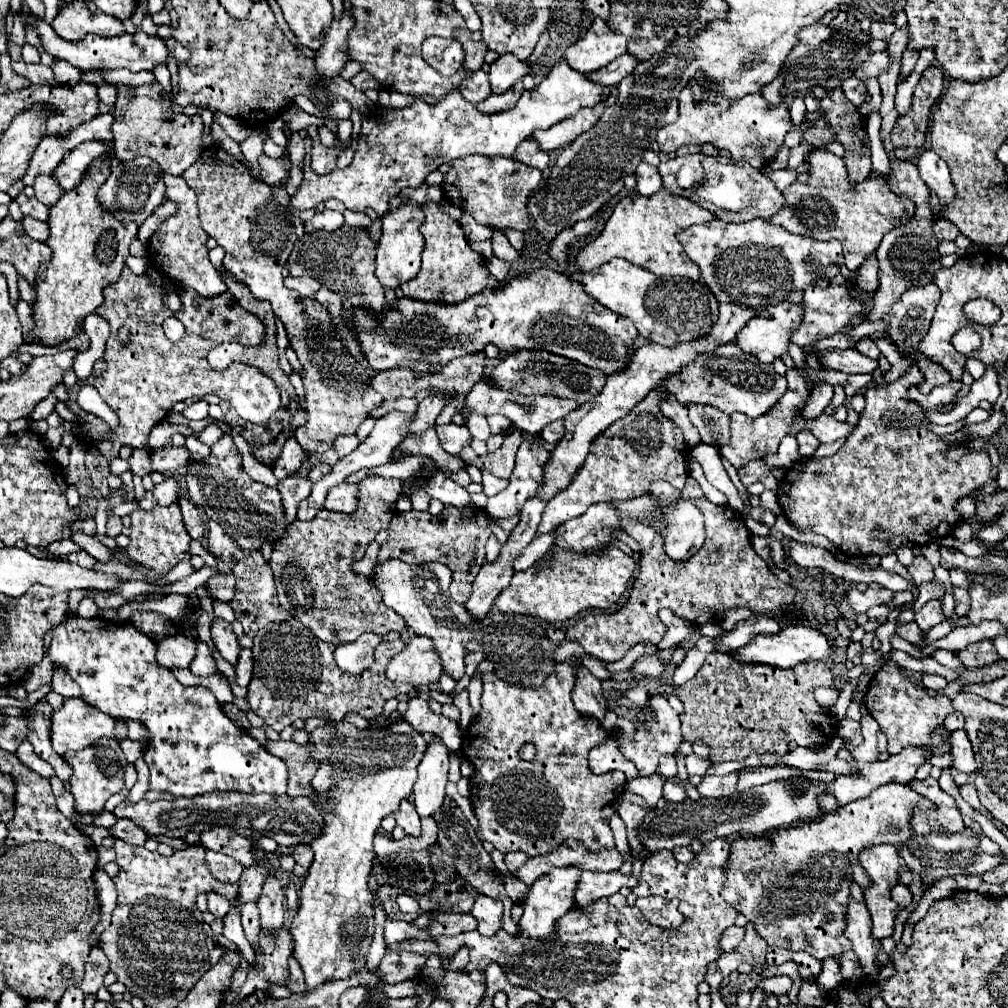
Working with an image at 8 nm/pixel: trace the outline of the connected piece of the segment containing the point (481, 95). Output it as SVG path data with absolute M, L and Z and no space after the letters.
M476 70L472 76L462 78L458 90L472 104L476 104L480 100L486 100L492 94L490 84L488 84L488 74L484 70Z

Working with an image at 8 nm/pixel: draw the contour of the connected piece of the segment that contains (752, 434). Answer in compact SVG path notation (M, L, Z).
M798 368L786 370L786 380L788 380L788 390L786 390L786 394L772 406L772 412L766 412L764 416L758 416L758 418L748 418L746 414L740 414L740 412L730 414L730 442L720 446L720 454L722 454L724 458L728 458L734 468L740 468L740 466L744 466L744 464L750 462L750 460L764 458L764 456L776 452L780 440L788 434L790 424L798 418L796 414L802 410L802 404L804 404L804 400L810 396L810 392L806 390L804 378L800 376Z

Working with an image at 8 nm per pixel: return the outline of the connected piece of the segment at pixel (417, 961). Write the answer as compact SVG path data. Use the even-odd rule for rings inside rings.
M406 950L388 952L380 962L380 982L393 985L396 982L404 982L408 978L414 978L420 974L426 960L428 960L426 956L406 952Z

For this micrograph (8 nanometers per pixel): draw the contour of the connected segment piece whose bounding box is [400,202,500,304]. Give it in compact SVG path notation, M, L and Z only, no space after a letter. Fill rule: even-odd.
M434 202L424 204L424 214L426 214L426 222L420 228L420 232L426 238L426 248L422 252L422 266L416 278L400 286L404 296L422 302L458 304L468 296L474 296L486 288L500 288L500 282L488 272L486 260L468 246L464 230L458 224L458 220L444 214Z

